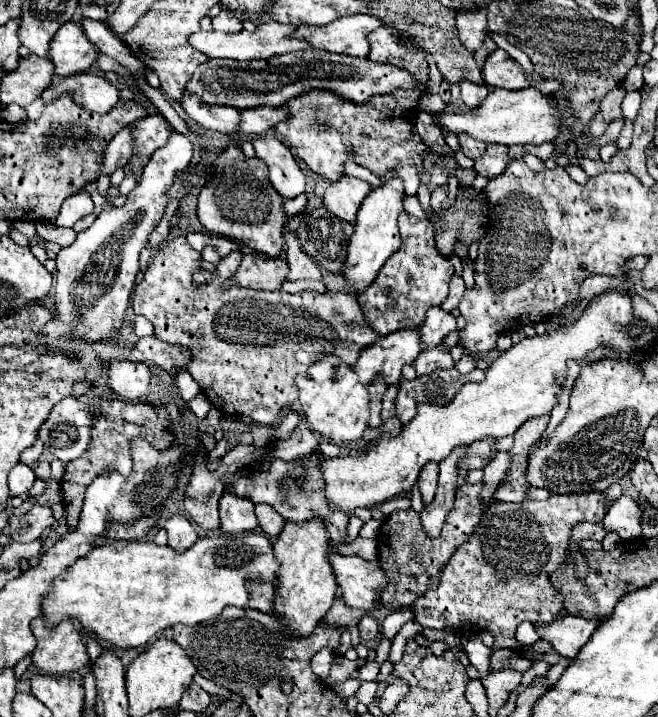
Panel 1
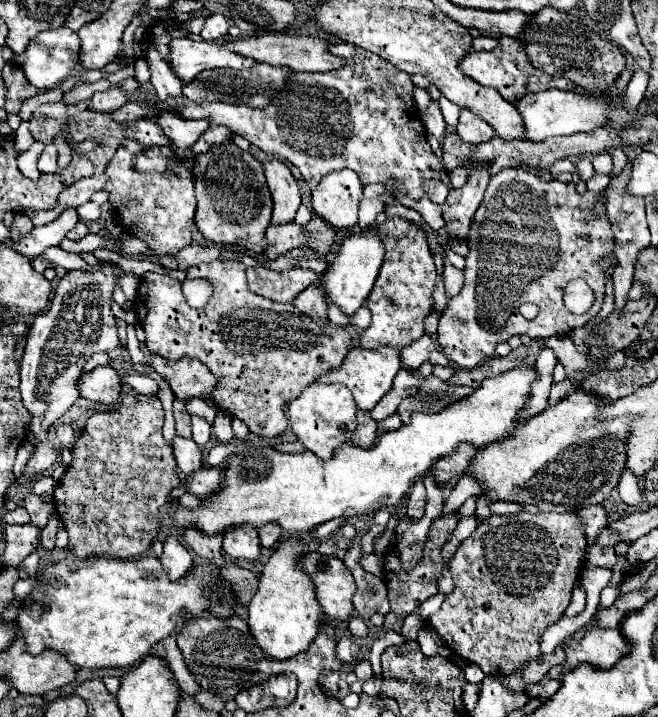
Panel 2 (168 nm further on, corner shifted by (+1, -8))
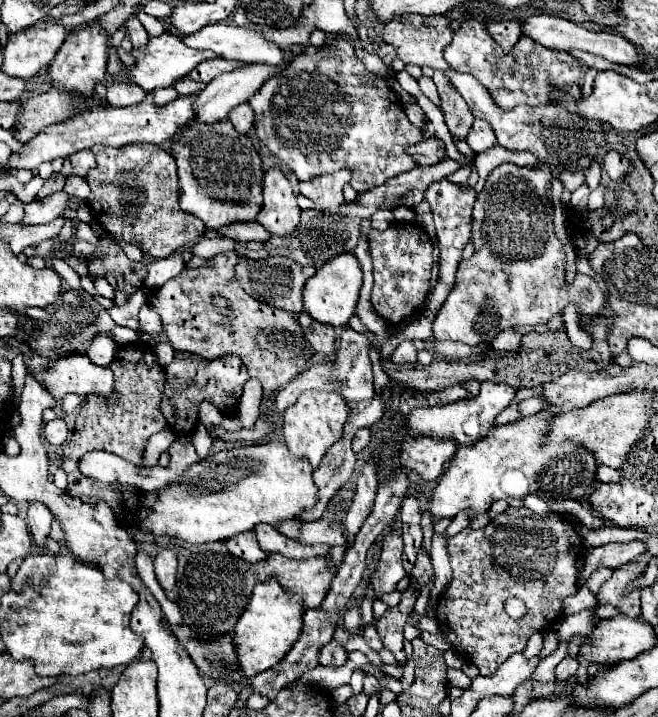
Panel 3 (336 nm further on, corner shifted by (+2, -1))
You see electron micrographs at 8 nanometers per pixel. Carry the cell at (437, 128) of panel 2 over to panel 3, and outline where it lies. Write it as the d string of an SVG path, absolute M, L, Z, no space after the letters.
M421 77L419 79L419 89L421 89L421 93L431 101L431 103L435 103L437 107L441 105L441 101L439 101L439 93L437 93L437 87L435 87L435 83L433 83L433 79L431 77Z

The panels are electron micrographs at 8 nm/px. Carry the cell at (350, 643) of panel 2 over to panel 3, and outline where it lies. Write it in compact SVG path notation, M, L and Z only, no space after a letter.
M331 641L323 653L321 653L321 665L333 665L333 667L341 667L347 663L347 651L343 649L343 645L339 645L337 641Z

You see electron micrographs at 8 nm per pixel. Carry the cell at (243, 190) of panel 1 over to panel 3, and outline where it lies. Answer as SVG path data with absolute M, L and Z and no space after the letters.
M219 121L213 125L193 123L185 135L173 143L171 153L177 161L181 187L179 203L183 211L195 215L213 231L257 219L263 209L261 157L249 137L237 133L231 121Z

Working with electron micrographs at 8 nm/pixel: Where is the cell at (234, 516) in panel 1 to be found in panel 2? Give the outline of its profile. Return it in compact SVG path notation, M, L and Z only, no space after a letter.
M238 526L224 534L224 552L232 558L256 560L260 554L258 532L254 526Z

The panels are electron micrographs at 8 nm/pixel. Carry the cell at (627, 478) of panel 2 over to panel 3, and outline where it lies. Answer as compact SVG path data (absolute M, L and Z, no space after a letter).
M599 465L597 477L599 477L599 481L603 481L603 483L619 483L619 481L623 479L623 473L621 473L621 469L611 469L611 467L607 467L607 465Z

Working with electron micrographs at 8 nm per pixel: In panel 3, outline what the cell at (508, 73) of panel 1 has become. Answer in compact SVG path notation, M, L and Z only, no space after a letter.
M473 15L469 21L463 21L461 29L455 31L451 45L445 47L445 61L457 71L477 77L489 89L497 105L505 109L513 109L521 103L545 105L549 103L549 87L559 87L569 91L573 97L581 97L583 69L575 57L555 49L545 49L529 37L521 37L515 47L505 53L503 47L487 35L485 21L477 15Z

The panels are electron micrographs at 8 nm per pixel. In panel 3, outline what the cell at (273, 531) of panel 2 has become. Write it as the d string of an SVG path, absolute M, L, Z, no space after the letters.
M261 523L255 529L257 541L265 553L281 553L291 559L307 559L307 557L329 557L331 565L337 567L341 557L345 555L345 547L333 547L333 545L301 545L299 541L289 539L287 535L281 535L273 525Z

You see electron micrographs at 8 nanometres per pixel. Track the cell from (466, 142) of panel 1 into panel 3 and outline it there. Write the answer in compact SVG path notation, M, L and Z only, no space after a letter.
M437 135L427 137L423 143L417 143L417 147L413 145L413 149L409 149L409 153L413 153L413 159L419 161L419 165L423 165L423 167L435 165L447 157L445 143Z

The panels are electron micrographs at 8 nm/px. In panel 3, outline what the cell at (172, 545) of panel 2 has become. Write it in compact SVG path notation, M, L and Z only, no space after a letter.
M163 549L155 557L155 575L165 591L175 587L177 581L177 553L173 549Z

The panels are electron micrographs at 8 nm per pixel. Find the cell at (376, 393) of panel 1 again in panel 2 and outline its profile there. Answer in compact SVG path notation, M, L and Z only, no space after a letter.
M358 412L358 426L354 430L352 442L358 448L370 448L374 446L376 438L378 438L378 424L370 418L370 412Z

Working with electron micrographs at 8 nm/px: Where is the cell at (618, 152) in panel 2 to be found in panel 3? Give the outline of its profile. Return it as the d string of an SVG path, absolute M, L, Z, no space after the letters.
M601 183L597 189L593 189L591 195L589 195L589 205L587 205L587 209L591 211L591 209L605 207L605 193L607 193L607 185L603 185L603 183Z

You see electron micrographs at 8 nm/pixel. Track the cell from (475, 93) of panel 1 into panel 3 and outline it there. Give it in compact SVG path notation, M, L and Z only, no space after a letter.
M475 119L469 135L467 135L467 143L475 153L483 153L487 149L491 149L497 141L495 141L495 133L491 129L491 125L487 121L479 121Z

